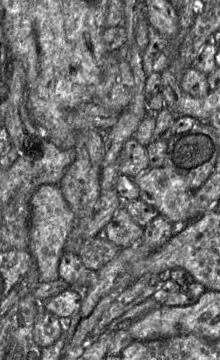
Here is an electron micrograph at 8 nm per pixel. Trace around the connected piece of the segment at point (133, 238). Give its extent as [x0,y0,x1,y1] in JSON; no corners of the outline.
[103,207,144,248]

